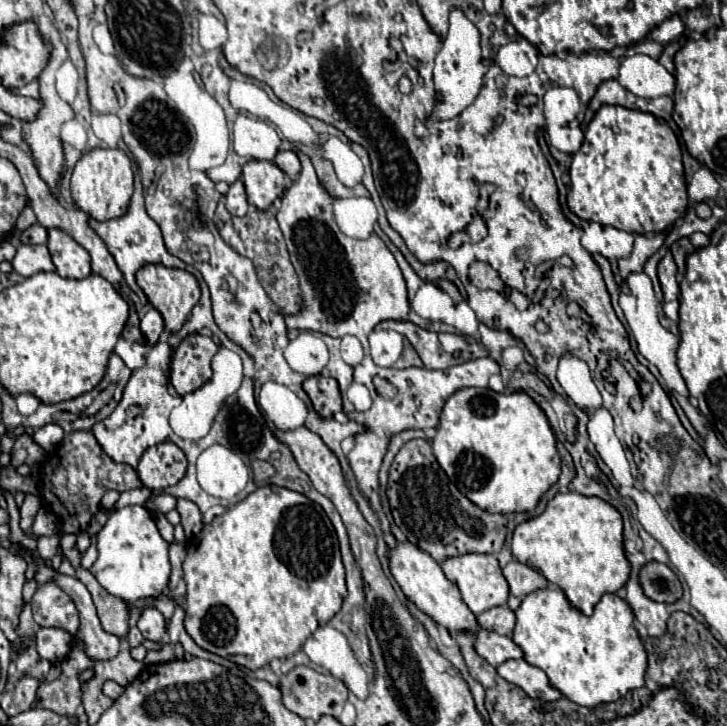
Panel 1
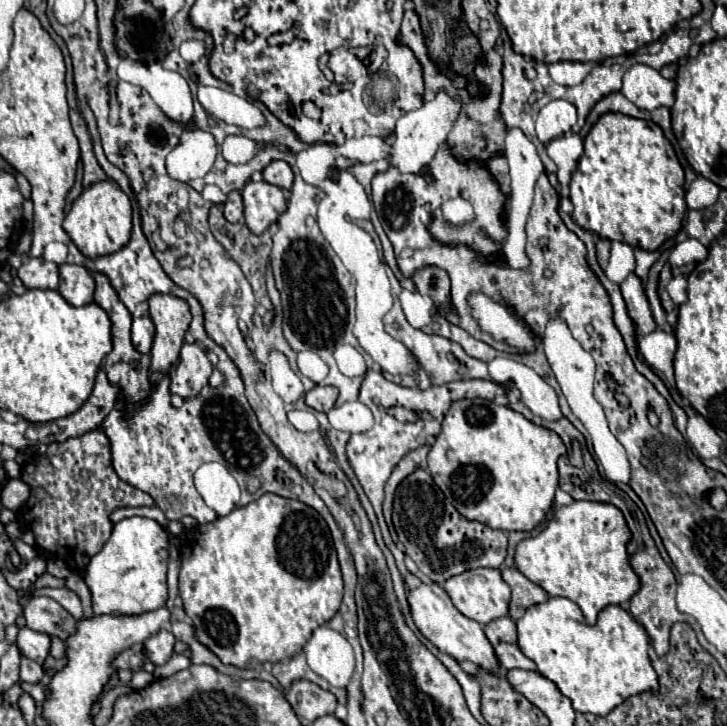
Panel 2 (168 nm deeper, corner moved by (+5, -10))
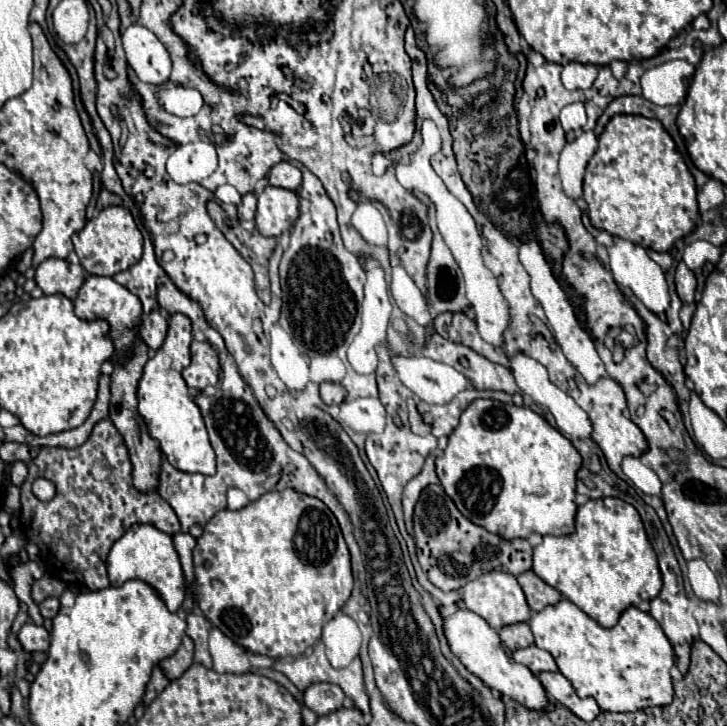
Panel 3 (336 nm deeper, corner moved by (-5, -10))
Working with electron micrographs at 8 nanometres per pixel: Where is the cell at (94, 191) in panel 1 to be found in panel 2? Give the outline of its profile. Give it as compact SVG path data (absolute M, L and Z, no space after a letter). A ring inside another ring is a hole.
M111 179L101 181L101 183L93 183L73 203L71 211L67 213L67 217L63 221L63 229L85 257L97 259L103 255L111 255L111 253L119 251L121 247L125 247L131 237L129 197Z

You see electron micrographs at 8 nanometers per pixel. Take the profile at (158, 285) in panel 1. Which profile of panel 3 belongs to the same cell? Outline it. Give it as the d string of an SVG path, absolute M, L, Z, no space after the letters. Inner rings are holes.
M171 315L167 339L161 349L145 363L143 377L139 381L139 415L149 425L151 437L159 443L169 463L187 473L215 473L215 453L207 437L207 429L199 407L189 397L189 389L181 377L181 371L191 363L189 345L193 341L191 319L187 315Z

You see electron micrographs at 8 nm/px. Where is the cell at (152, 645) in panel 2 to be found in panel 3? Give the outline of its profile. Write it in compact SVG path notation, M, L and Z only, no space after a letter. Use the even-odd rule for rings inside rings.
M185 635L183 641L181 641L181 645L179 645L179 649L173 655L165 657L159 663L159 667L163 669L163 673L169 679L177 679L191 663L193 663L193 641L191 641L191 637Z

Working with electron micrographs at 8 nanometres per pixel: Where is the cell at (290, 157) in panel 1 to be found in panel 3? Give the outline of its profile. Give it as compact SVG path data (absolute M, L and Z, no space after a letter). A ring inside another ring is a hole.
M281 161L269 171L269 183L275 187L297 191L301 187L301 171L295 165Z

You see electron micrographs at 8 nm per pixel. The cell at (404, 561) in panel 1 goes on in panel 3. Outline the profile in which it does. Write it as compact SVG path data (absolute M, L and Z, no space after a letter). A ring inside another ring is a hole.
M457 609L453 615L443 617L443 629L445 629L445 637L447 643L453 651L453 655L473 673L477 675L487 687L497 689L499 693L505 693L509 697L513 697L515 701L523 703L529 709L551 709L551 703L545 695L545 689L541 685L541 681L521 663L515 663L511 659L511 655L505 653L505 647L497 635L497 631L493 627L489 627L489 623L479 617L473 611L465 611L465 609Z

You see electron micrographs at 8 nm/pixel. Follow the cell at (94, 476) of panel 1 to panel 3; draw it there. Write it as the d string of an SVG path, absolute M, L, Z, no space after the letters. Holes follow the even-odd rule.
M109 419L99 421L87 443L79 447L41 447L27 467L29 475L21 485L21 529L25 537L39 547L39 557L45 567L57 575L65 575L73 585L87 587L91 591L101 591L111 585L107 579L105 559L111 545L131 525L151 523L169 535L181 531L175 511L159 497L157 491L141 493L133 487L133 467L127 445ZM95 467L105 467L107 471L95 475ZM39 477L53 481L57 487L57 495L47 503L39 501L31 493L31 483Z

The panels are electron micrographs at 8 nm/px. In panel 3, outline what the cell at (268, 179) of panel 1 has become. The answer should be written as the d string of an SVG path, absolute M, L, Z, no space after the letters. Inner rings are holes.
M267 185L257 199L257 231L265 237L279 237L299 217L299 199L289 189Z

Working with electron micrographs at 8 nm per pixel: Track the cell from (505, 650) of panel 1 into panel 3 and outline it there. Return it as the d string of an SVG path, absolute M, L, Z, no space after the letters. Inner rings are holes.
M529 645L523 649L517 649L513 653L513 659L525 667L529 667L533 673L541 673L541 671L557 671L555 659L551 657L551 653L539 649L537 645Z

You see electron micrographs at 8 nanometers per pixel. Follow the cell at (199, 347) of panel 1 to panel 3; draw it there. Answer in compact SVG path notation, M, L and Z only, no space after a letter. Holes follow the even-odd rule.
M207 341L191 343L191 365L183 371L183 379L195 391L203 391L207 385L217 385L219 357Z

